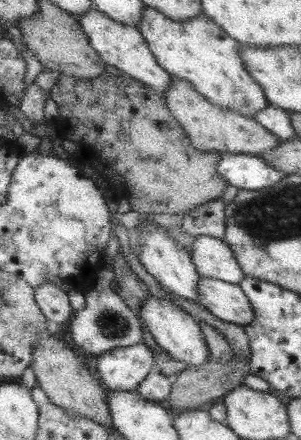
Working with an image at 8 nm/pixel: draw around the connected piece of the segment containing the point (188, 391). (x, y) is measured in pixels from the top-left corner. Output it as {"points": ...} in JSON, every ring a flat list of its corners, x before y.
{"points":[[233,357,233,361,229,361,227,365,210,359,205,365,190,366,174,377,173,391,170,395,169,402,172,410,176,413,184,410,197,410,201,405,223,397,232,392,236,387,243,384,243,380,247,375,251,374,250,361]]}

